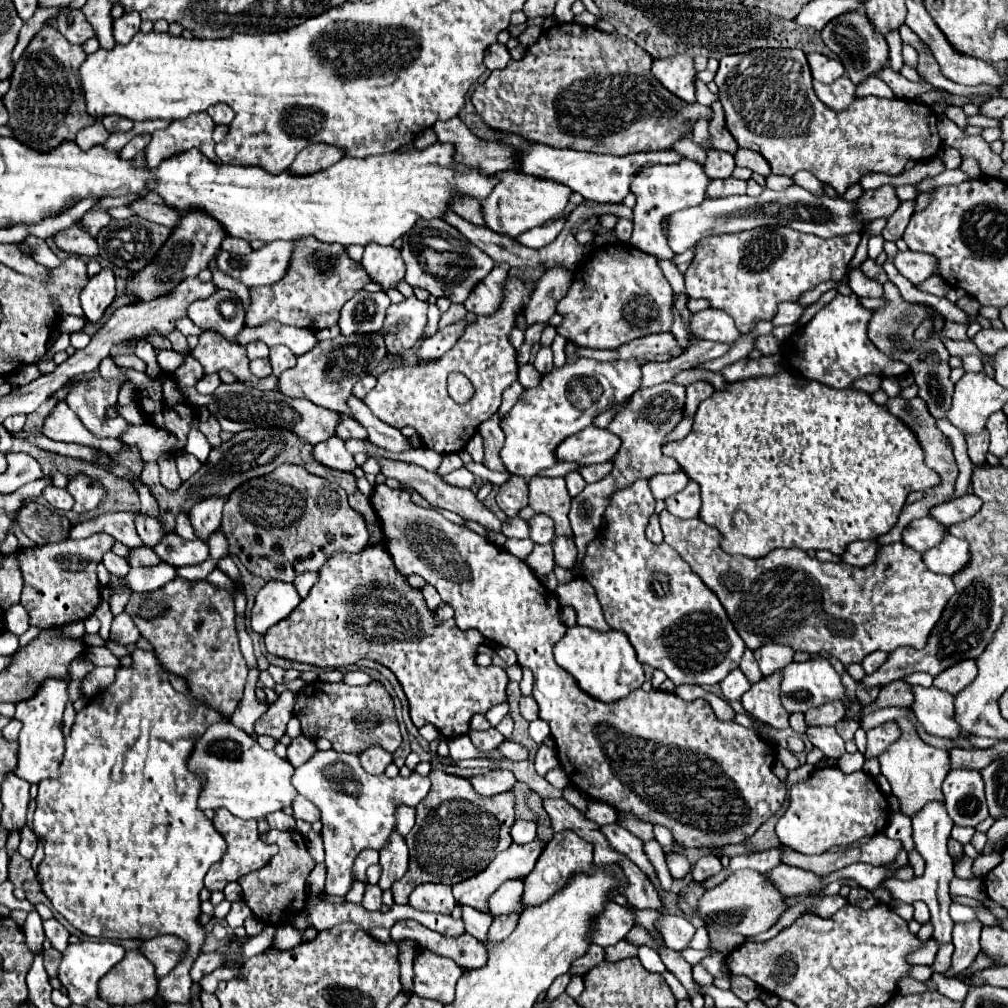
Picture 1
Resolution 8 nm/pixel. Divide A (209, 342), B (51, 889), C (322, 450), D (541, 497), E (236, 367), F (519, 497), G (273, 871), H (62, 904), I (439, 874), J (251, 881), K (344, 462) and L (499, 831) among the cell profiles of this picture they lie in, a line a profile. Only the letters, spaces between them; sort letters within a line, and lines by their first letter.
A E
B H
C K
D
F
G J
I L

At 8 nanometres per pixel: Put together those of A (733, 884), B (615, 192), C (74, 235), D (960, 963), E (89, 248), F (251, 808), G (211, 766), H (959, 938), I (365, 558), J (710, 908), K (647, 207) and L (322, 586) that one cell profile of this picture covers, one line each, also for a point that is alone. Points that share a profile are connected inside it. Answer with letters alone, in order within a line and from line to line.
A J
B
C E
D H
F G
I L
K

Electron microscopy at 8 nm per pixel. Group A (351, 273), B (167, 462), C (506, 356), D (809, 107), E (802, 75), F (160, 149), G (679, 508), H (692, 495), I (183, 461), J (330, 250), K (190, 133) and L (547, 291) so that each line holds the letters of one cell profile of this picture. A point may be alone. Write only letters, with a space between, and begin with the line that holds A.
A J
B
C
D E
F K
G H
I
L

